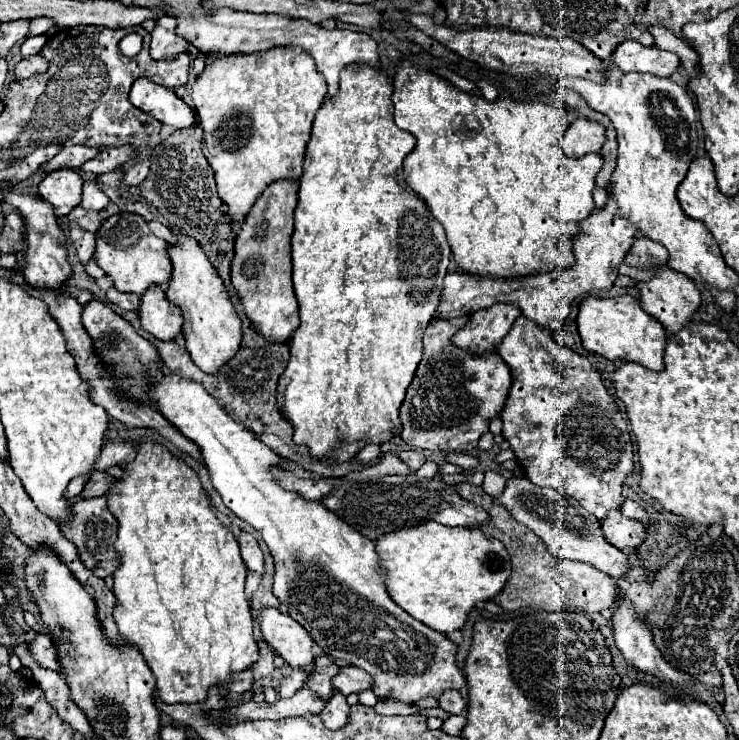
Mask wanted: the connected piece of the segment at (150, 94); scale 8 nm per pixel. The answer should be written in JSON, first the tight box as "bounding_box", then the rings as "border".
{"bounding_box":[129,78,195,130],"border":[[[139,78],[129,94],[129,102],[141,112],[153,116],[161,124],[183,130],[195,124],[195,112],[169,88],[157,86],[147,78]]]}

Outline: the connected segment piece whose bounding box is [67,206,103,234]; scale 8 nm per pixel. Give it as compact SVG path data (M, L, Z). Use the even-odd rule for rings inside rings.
M77 206L67 218L69 218L69 220L75 220L81 228L85 228L87 232L93 232L93 234L95 234L95 232L101 228L101 224L103 224L103 218L101 218L99 212L85 210L85 208L81 208L81 206Z

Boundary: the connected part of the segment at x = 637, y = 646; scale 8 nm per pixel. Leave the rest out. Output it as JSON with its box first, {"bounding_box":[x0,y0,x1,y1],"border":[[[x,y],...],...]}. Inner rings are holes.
{"bounding_box":[611,596,691,686],"border":[[[621,596],[621,602],[617,602],[617,606],[611,606],[611,612],[613,612],[611,622],[613,622],[613,634],[615,634],[617,648],[621,650],[623,658],[625,658],[629,664],[633,664],[635,668],[639,668],[639,670],[643,670],[643,672],[647,672],[647,674],[657,676],[661,682],[671,682],[671,684],[677,684],[677,686],[687,686],[687,684],[689,684],[691,678],[689,678],[687,674],[675,670],[673,666],[669,666],[669,662],[665,662],[665,660],[661,658],[661,652],[659,652],[657,646],[653,644],[653,634],[651,634],[651,630],[647,628],[645,620],[635,614],[633,604],[631,604],[625,596]]]}

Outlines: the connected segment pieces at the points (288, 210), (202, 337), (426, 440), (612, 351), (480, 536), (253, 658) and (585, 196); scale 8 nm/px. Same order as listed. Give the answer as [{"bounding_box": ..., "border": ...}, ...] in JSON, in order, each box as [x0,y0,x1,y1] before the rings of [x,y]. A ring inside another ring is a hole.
[{"bounding_box":[231,180,299,342],"border":[[[277,180],[265,188],[241,224],[231,264],[231,284],[245,306],[247,318],[259,334],[281,342],[289,340],[299,326],[299,306],[291,282],[291,234],[297,192],[299,184],[295,180]]]},{"bounding_box":[167,230,241,374],"border":[[[173,230],[177,240],[175,246],[169,248],[169,258],[173,262],[173,274],[167,288],[167,300],[181,308],[183,312],[183,336],[187,352],[191,360],[207,374],[217,374],[217,370],[239,350],[241,344],[241,320],[235,312],[235,306],[229,300],[229,294],[217,276],[211,262],[205,258],[203,248],[189,236],[181,234],[181,230]]]},{"bounding_box":[399,316,511,452],"border":[[[467,316],[455,320],[433,318],[423,336],[423,358],[399,410],[401,438],[413,448],[469,452],[489,430],[489,420],[499,416],[509,388],[511,374],[499,354],[471,356],[451,344],[451,336],[467,324]]]},{"bounding_box":[577,296,667,370],"border":[[[633,296],[617,298],[587,298],[581,302],[577,326],[583,348],[605,356],[607,360],[637,362],[649,370],[663,370],[663,352],[667,346],[667,332],[659,320],[649,316]]]},{"bounding_box":[375,520,511,634],"border":[[[429,520],[413,528],[401,528],[383,534],[375,542],[375,550],[379,554],[379,566],[385,570],[387,594],[393,598],[393,602],[401,606],[407,614],[411,614],[415,620],[421,620],[429,628],[443,634],[461,630],[467,612],[477,602],[495,598],[511,574],[511,562],[505,546],[495,538],[485,536],[479,528],[449,528]]]},{"bounding_box":[107,438,259,704],"border":[[[143,438],[137,444],[137,456],[133,462],[129,464],[121,464],[123,468],[123,476],[119,480],[115,480],[115,484],[109,488],[107,492],[107,506],[111,510],[111,514],[117,518],[119,522],[119,532],[117,532],[117,542],[115,542],[115,550],[119,554],[119,568],[113,574],[115,580],[115,588],[113,594],[117,598],[117,606],[115,606],[115,622],[119,626],[119,634],[123,640],[127,640],[129,644],[137,646],[139,652],[143,654],[147,666],[151,668],[153,676],[155,676],[155,688],[159,698],[165,704],[197,704],[203,702],[207,698],[207,690],[211,686],[221,686],[221,682],[231,680],[231,676],[235,672],[243,672],[247,670],[253,662],[257,662],[259,652],[257,652],[257,642],[253,636],[253,616],[251,616],[251,606],[249,600],[245,596],[245,576],[247,576],[247,566],[243,564],[243,558],[239,554],[239,546],[237,546],[237,538],[231,534],[231,530],[227,526],[223,526],[217,516],[215,510],[211,508],[211,498],[207,496],[207,492],[203,490],[197,474],[177,456],[173,456],[165,446],[157,444],[151,438]]]},{"bounding_box":[393,62,603,278],"border":[[[403,62],[397,70],[395,70],[395,78],[393,78],[393,104],[395,104],[395,124],[407,132],[411,132],[417,138],[415,150],[405,158],[403,162],[403,178],[407,182],[407,186],[425,200],[425,204],[429,206],[431,214],[443,224],[445,232],[447,232],[447,242],[451,246],[453,258],[457,262],[457,266],[473,276],[493,276],[493,278],[517,278],[517,276],[533,276],[537,272],[551,272],[551,270],[567,270],[569,266],[573,266],[575,256],[573,256],[573,238],[579,232],[579,222],[583,218],[587,218],[593,210],[595,210],[595,202],[593,202],[593,188],[595,188],[595,176],[599,174],[601,166],[603,166],[603,158],[599,153],[591,153],[583,156],[583,158],[567,158],[561,150],[561,138],[569,126],[567,122],[567,110],[559,108],[559,106],[549,106],[545,102],[531,102],[531,100],[515,100],[515,98],[499,98],[495,102],[487,102],[483,98],[471,96],[461,92],[459,88],[455,88],[451,82],[413,66],[411,62]]]}]

